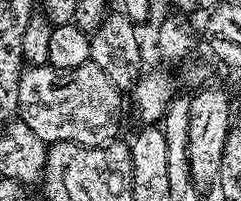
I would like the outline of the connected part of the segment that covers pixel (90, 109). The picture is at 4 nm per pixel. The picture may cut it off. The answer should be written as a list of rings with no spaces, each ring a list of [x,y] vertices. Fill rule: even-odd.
[[[92,62],[71,71],[58,71],[49,65],[27,66],[20,77],[18,115],[20,122],[48,145],[72,141],[85,147],[104,147],[119,138],[122,97],[123,92]]]

